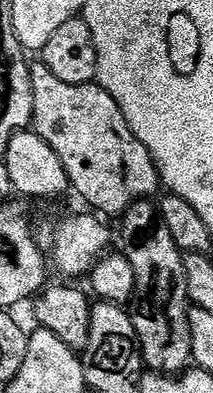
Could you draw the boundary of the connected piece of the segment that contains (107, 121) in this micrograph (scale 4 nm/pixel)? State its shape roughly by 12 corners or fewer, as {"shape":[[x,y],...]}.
{"shape":[[31,64],[33,131],[73,192],[119,218],[160,191],[98,83]]}

